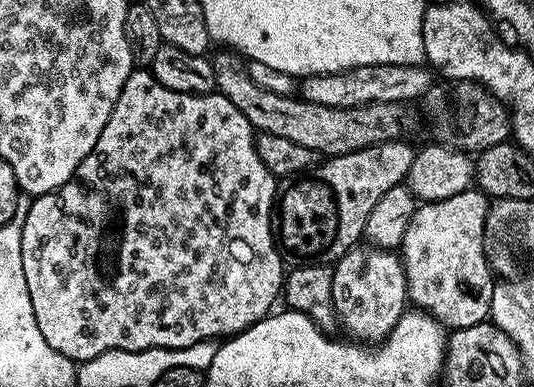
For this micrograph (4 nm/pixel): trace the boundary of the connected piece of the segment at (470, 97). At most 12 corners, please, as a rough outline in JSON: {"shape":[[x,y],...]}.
{"shape":[[481,86],[424,97],[433,139],[477,154],[511,139],[510,109]]}

